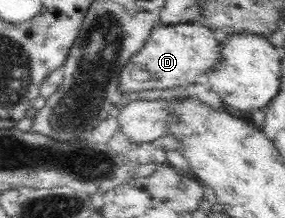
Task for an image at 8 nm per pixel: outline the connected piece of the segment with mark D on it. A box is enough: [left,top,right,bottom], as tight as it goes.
[118,23,220,95]

